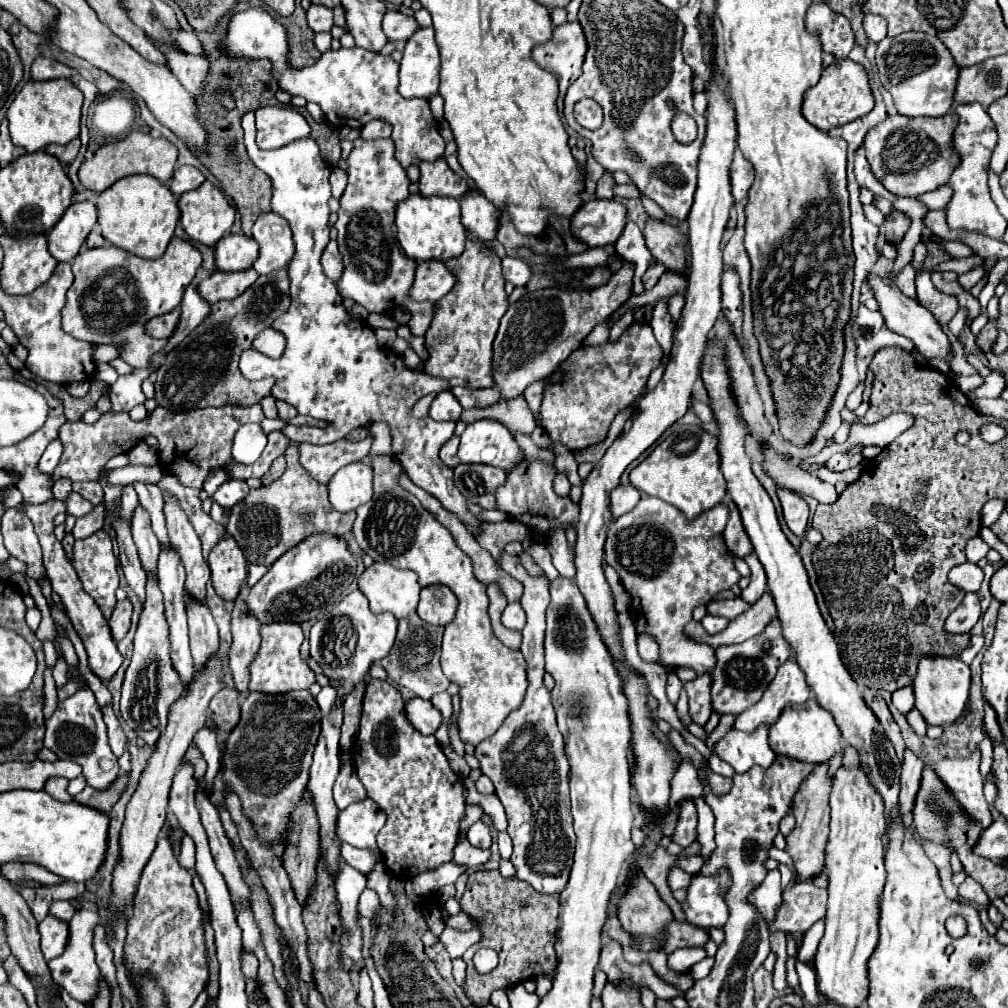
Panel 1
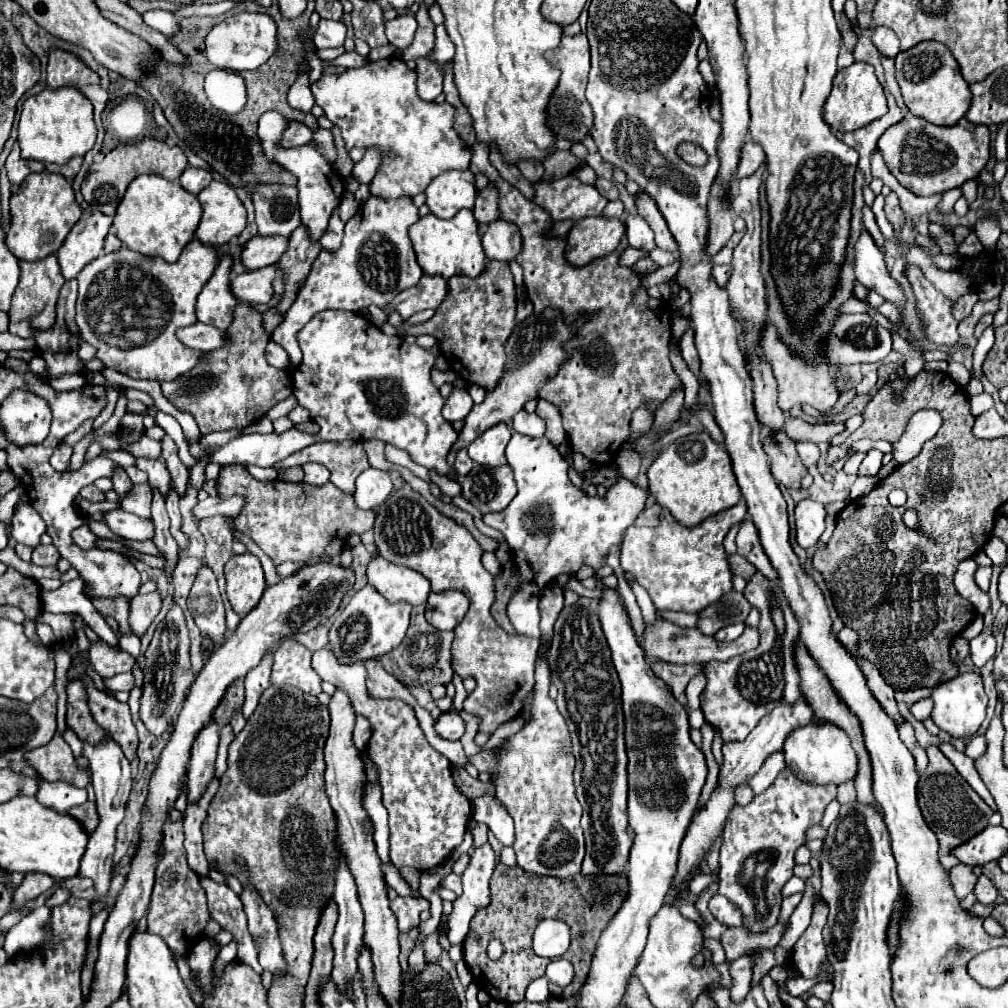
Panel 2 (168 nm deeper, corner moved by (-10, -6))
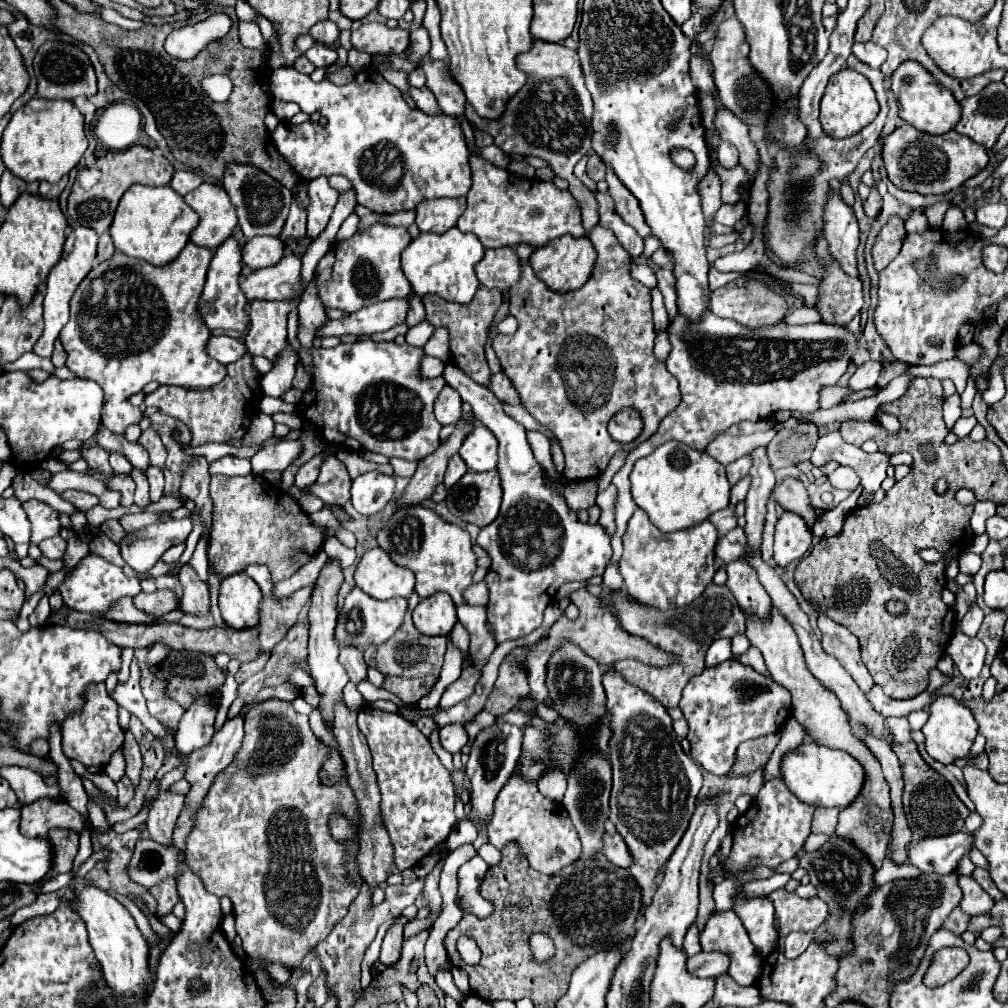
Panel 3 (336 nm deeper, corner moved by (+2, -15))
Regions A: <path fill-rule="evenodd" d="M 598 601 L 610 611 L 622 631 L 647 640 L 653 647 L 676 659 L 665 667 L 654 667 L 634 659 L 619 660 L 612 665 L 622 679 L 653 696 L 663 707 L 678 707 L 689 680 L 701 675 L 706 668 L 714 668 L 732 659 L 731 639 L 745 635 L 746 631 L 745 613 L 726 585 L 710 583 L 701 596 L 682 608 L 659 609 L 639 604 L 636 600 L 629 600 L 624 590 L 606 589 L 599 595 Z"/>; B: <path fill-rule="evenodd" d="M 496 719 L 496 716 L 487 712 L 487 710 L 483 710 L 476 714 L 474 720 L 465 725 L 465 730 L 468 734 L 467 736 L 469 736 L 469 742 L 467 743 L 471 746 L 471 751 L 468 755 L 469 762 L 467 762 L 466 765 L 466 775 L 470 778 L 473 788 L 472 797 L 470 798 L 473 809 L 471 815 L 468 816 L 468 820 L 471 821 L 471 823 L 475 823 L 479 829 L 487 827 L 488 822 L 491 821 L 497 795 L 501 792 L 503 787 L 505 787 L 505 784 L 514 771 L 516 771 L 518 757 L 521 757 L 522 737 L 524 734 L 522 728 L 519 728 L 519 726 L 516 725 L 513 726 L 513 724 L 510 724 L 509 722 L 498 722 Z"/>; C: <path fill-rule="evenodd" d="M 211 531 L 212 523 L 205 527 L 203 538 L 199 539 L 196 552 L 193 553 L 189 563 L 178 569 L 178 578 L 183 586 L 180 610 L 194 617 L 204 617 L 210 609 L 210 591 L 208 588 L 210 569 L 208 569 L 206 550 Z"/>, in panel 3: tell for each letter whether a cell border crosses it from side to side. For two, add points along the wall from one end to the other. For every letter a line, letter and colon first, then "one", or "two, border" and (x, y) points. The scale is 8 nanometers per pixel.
A: two, border (730, 639), (725, 637), (719, 638), (706, 650), (703, 658), (705, 668)
B: two, border (495, 720), (484, 727), (475, 736), (470, 745)
C: two, border (187, 563), (197, 574), (207, 585)

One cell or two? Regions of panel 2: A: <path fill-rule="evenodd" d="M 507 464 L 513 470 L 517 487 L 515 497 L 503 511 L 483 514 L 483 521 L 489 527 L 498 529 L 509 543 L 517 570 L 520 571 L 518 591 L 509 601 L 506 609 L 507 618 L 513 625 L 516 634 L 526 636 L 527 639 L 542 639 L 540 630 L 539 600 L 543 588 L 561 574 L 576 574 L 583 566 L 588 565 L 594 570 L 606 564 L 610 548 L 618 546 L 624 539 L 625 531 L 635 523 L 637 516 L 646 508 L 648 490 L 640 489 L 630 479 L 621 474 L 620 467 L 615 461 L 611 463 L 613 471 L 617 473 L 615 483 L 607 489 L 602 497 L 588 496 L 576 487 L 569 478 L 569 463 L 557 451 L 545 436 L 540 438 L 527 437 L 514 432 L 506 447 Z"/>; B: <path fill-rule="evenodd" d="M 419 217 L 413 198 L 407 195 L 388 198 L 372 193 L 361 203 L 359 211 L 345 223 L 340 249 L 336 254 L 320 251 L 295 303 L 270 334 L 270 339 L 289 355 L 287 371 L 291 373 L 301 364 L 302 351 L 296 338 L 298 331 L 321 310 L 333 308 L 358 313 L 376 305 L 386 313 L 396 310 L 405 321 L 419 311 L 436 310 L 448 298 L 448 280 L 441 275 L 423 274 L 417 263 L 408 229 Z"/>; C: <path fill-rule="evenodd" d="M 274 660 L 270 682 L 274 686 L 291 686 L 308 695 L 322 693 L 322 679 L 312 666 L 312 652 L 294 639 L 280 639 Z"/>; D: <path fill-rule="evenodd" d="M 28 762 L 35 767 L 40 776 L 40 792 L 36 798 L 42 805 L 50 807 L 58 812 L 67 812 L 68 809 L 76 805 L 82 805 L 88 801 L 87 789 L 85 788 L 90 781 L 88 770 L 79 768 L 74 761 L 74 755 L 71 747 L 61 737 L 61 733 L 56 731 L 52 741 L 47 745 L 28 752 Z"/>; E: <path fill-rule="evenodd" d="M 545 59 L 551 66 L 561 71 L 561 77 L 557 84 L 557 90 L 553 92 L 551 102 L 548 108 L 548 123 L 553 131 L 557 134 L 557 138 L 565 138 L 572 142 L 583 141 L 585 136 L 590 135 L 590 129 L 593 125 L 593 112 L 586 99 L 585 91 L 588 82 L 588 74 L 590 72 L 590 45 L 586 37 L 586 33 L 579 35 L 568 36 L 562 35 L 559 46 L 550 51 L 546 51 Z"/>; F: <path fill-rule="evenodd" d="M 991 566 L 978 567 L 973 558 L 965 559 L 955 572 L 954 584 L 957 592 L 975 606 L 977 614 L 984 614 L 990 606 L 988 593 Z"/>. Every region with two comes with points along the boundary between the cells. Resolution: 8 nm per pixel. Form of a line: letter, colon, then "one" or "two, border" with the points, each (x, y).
A: one
B: two, border (423, 274), (415, 284), (402, 290), (385, 307), (385, 310)
C: one
D: two, border (40, 778), (49, 782), (63, 780), (84, 788)
E: one
F: two, border (978, 567), (974, 572), (974, 579), (987, 591)

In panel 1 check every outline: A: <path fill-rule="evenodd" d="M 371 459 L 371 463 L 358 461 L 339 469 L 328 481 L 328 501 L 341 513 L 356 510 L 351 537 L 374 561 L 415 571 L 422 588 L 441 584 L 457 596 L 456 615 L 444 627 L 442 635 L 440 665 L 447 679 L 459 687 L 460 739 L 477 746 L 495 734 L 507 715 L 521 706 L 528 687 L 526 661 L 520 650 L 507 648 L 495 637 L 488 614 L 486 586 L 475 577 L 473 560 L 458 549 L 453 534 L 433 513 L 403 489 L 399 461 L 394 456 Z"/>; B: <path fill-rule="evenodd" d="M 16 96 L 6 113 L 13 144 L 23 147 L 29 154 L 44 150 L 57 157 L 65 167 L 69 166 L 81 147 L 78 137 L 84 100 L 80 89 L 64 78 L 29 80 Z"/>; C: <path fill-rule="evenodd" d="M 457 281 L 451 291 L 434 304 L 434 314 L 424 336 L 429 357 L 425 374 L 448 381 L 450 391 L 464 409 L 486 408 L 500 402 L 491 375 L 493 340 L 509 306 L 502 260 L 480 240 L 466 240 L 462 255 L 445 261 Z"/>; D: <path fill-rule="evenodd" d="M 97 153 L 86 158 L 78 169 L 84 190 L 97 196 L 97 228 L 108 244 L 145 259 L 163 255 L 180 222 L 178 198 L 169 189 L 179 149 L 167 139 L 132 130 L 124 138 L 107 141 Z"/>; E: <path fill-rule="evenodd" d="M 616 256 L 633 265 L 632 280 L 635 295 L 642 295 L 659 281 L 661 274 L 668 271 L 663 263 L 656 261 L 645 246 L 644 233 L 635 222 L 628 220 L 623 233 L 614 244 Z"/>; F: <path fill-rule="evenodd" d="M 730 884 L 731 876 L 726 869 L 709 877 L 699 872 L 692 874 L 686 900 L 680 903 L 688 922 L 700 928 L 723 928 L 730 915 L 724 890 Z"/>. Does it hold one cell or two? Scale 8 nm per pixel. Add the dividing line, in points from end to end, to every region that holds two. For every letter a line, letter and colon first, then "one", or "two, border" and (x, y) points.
A: two, border (371, 463), (373, 474), (372, 497), (363, 502), (356, 510)
B: two, border (77, 138), (64, 144), (52, 143), (44, 150)
C: two, border (450, 388), (456, 385), (474, 389), (493, 388)
D: two, border (167, 184), (151, 174), (128, 174), (113, 182), (98, 195)
E: two, border (655, 259), (641, 277), (645, 290)
F: one

